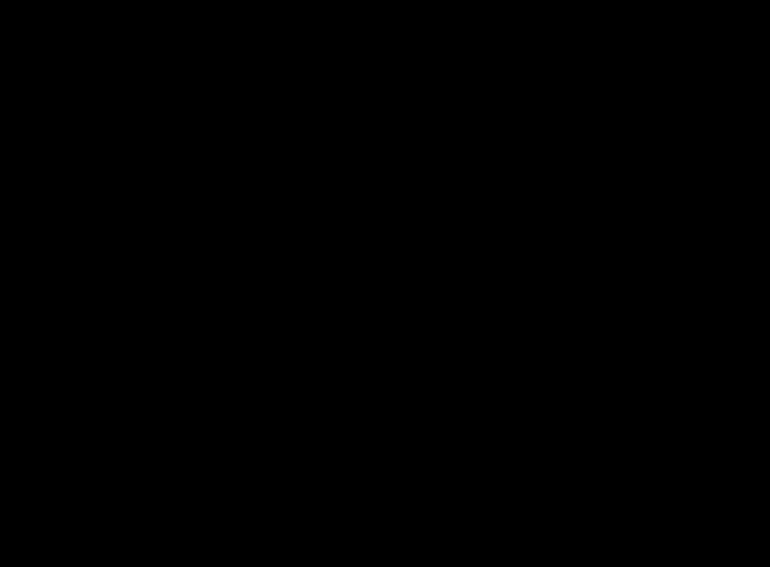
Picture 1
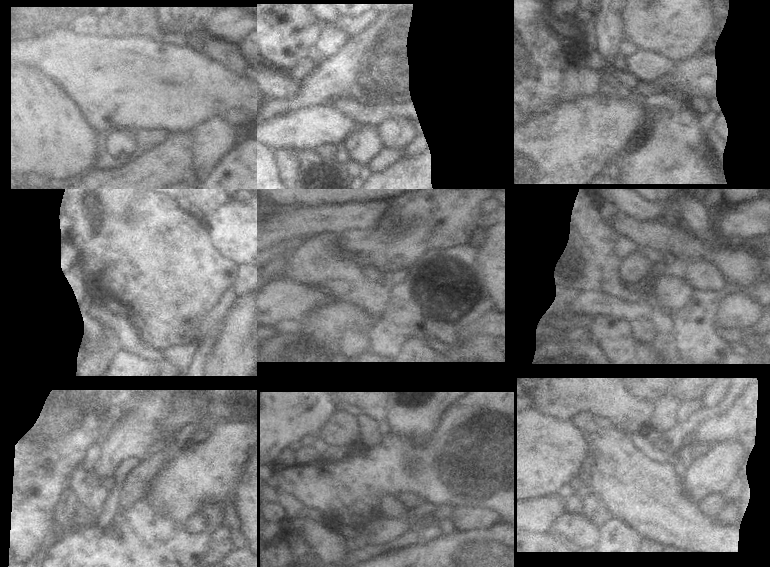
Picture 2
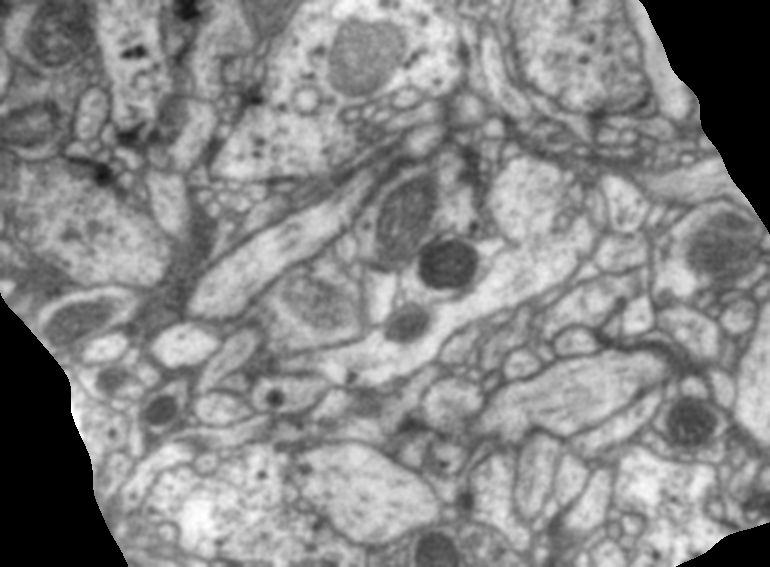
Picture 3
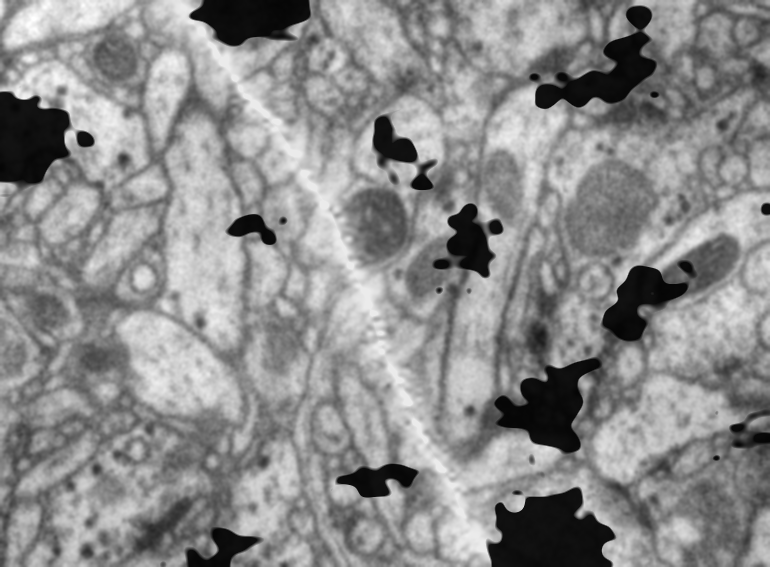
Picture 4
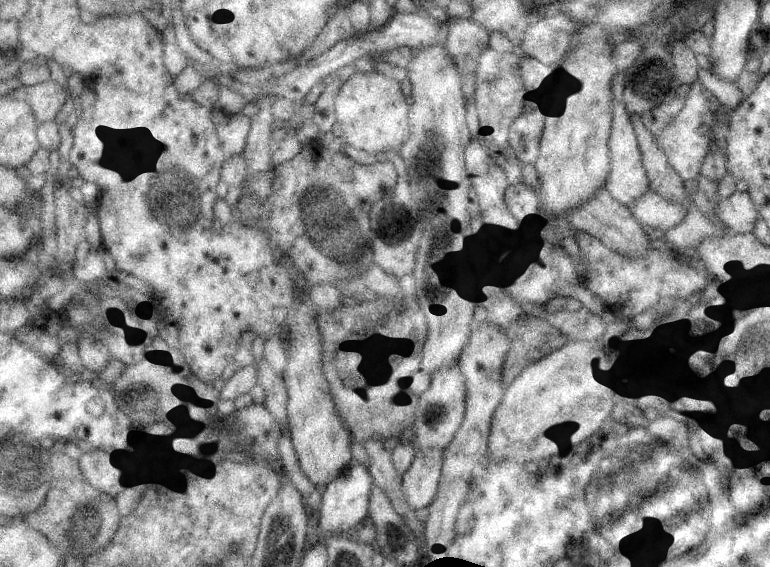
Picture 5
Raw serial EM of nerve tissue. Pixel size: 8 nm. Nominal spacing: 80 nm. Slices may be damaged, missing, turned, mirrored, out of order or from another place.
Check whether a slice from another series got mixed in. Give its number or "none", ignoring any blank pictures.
none

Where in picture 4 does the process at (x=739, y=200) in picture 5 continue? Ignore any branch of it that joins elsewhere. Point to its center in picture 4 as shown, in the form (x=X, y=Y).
(x=44, y=193)

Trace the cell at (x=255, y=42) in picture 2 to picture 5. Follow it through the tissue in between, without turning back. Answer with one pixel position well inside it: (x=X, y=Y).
(x=524, y=136)

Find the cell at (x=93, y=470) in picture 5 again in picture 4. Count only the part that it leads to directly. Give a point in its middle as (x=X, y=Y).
(x=688, y=460)

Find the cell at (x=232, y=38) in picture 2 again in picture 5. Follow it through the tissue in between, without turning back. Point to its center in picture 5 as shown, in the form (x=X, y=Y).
(x=500, y=92)

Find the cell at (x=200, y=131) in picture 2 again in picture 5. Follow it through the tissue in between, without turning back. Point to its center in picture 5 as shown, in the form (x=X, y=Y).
(x=651, y=210)

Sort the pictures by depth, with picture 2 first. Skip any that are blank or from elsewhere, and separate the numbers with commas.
2, 4, 3, 5

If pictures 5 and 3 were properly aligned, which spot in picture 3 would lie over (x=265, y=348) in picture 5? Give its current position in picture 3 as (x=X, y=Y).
(x=273, y=206)

